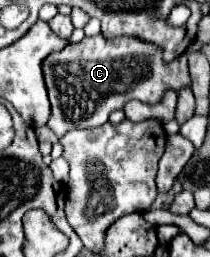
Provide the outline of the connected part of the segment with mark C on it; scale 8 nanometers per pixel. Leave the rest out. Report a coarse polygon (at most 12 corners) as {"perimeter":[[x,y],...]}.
{"perimeter":[[99,34],[41,70],[59,138],[191,84],[185,56]]}

